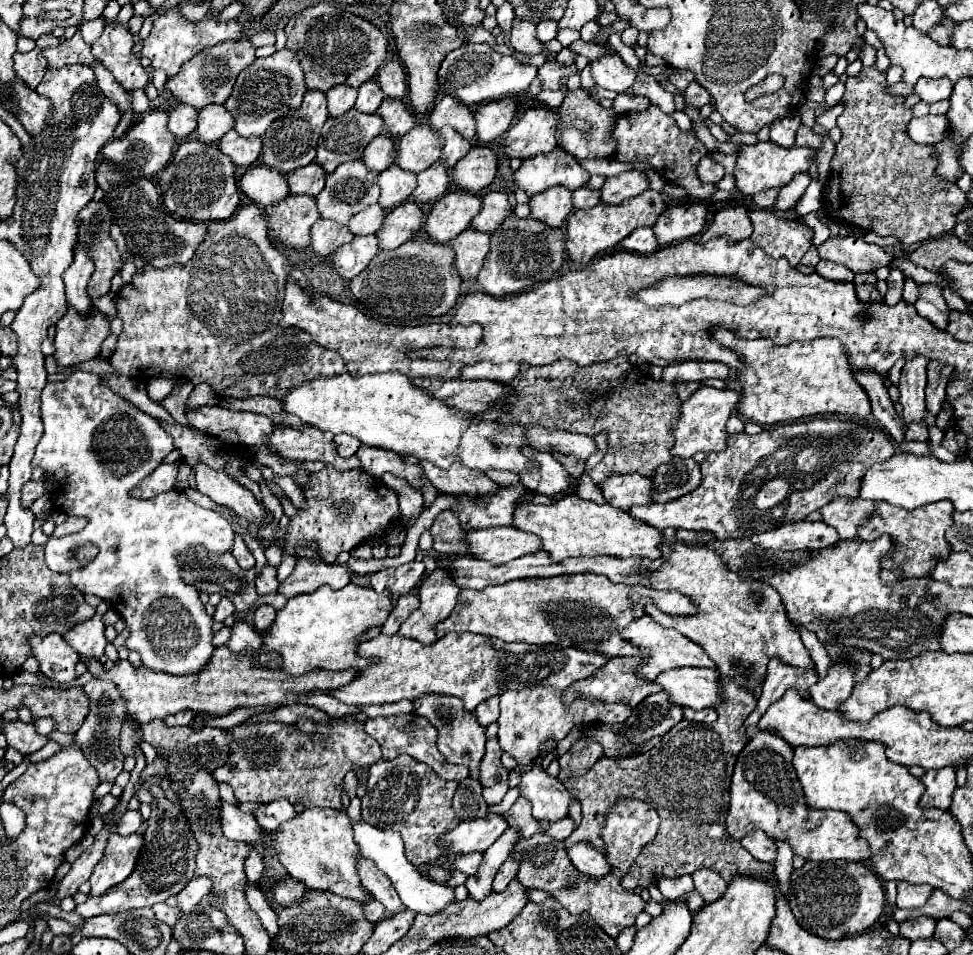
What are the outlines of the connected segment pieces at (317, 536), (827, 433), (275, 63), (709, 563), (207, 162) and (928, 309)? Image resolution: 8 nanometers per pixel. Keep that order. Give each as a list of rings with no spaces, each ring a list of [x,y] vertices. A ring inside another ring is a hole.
[[[323,468],[309,476],[309,484],[301,488],[305,506],[297,510],[287,526],[285,554],[291,554],[299,544],[315,540],[325,564],[333,564],[339,552],[351,552],[359,544],[365,544],[373,534],[387,532],[399,524],[401,512],[397,492],[387,488],[379,478],[369,476],[365,470],[335,470]]]
[[[815,418],[815,420],[809,420],[809,422],[793,422],[793,424],[779,424],[779,426],[771,426],[771,428],[765,428],[761,434],[757,436],[749,436],[745,432],[741,434],[731,434],[727,438],[727,448],[723,452],[711,452],[707,456],[707,460],[701,464],[701,472],[703,472],[703,482],[697,490],[677,498],[677,500],[671,500],[671,502],[665,502],[665,504],[647,504],[647,506],[641,506],[641,508],[629,508],[629,514],[645,524],[651,524],[653,528],[657,530],[665,530],[667,526],[671,528],[685,528],[685,530],[707,530],[707,532],[713,532],[715,538],[719,540],[727,540],[727,538],[743,538],[743,536],[751,536],[751,534],[757,534],[757,532],[769,532],[773,528],[779,528],[781,524],[789,524],[789,522],[797,522],[797,520],[805,520],[807,514],[811,514],[813,510],[821,510],[825,504],[829,504],[833,498],[837,496],[847,496],[847,498],[857,498],[857,492],[859,492],[859,486],[861,486],[861,480],[867,472],[867,468],[871,468],[873,464],[877,462],[885,462],[889,460],[891,456],[895,454],[895,448],[891,444],[891,438],[881,432],[879,428],[875,426],[867,426],[867,424],[857,424],[857,422],[851,422],[851,420],[839,420],[839,418]]]
[[[279,50],[269,58],[257,58],[249,68],[245,68],[245,72],[241,72],[241,76],[237,76],[237,84],[233,86],[225,108],[233,114],[235,130],[241,136],[263,136],[273,120],[301,106],[305,92],[305,76],[297,56],[291,50]]]
[[[661,542],[659,546],[661,558],[665,560],[655,572],[641,570],[641,574],[649,580],[651,588],[659,590],[679,590],[681,594],[689,596],[691,602],[697,608],[695,616],[669,616],[661,612],[653,600],[645,600],[645,612],[653,616],[655,622],[659,622],[665,628],[673,628],[687,636],[689,640],[697,642],[709,656],[715,660],[717,670],[725,678],[733,678],[735,674],[745,674],[747,686],[757,688],[765,680],[765,670],[771,660],[771,656],[781,656],[785,664],[799,666],[799,668],[811,668],[811,656],[809,650],[803,646],[799,632],[793,630],[793,624],[789,622],[781,596],[771,586],[743,578],[741,574],[727,568],[723,558],[707,548],[707,546],[685,546],[683,542]],[[753,592],[759,592],[757,600],[753,600]],[[731,658],[737,660],[739,668],[731,666]]]
[[[187,140],[179,144],[169,166],[159,174],[159,190],[167,210],[183,220],[215,222],[233,216],[239,204],[239,190],[235,184],[235,164],[219,152],[215,144]]]
[[[921,284],[919,286],[919,298],[915,302],[915,308],[921,316],[925,316],[931,324],[937,324],[937,328],[945,330],[945,324],[949,324],[949,306],[945,304],[943,290],[935,284]]]

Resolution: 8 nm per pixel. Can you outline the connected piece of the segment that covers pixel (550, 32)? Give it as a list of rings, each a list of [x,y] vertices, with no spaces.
[[[543,20],[537,24],[537,38],[541,42],[549,42],[557,38],[557,22],[553,20]]]

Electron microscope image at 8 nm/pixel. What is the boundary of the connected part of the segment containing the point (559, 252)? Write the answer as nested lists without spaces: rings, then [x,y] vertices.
[[[509,216],[493,234],[491,234],[491,252],[485,258],[485,264],[477,276],[479,286],[491,296],[511,296],[523,292],[539,282],[547,282],[557,274],[565,258],[563,246],[565,234],[561,228],[551,228],[533,218]]]

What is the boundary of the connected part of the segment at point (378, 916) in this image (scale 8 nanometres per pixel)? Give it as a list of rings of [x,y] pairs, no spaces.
[[[371,900],[371,902],[367,902],[367,904],[363,906],[363,916],[365,916],[369,922],[377,924],[379,920],[383,920],[383,918],[385,918],[385,908],[383,908],[383,904],[381,904],[381,902]]]

